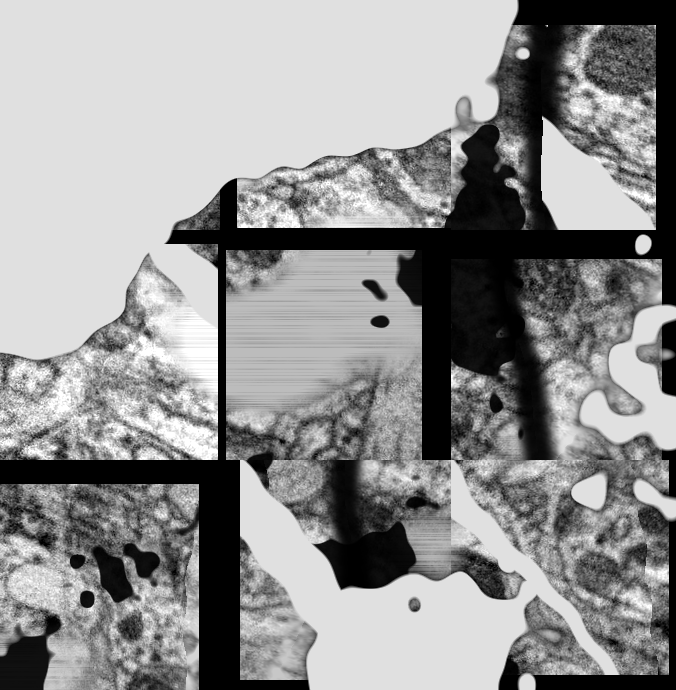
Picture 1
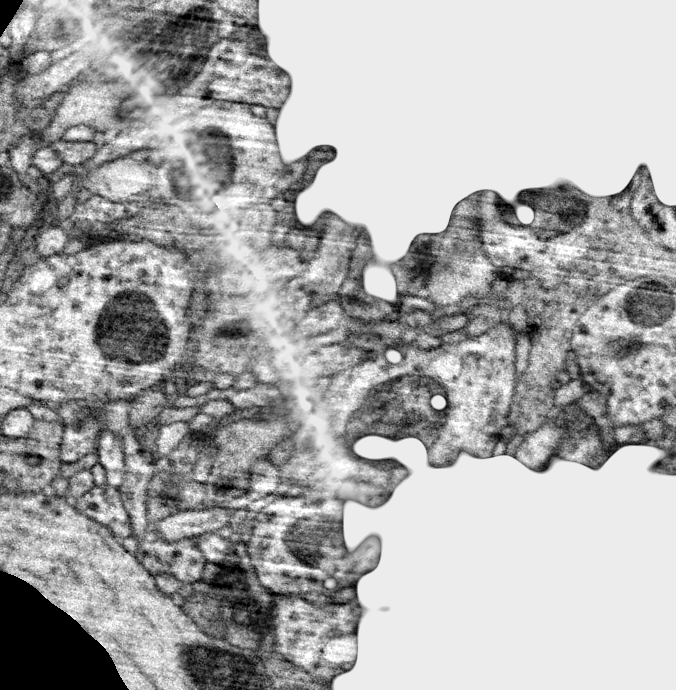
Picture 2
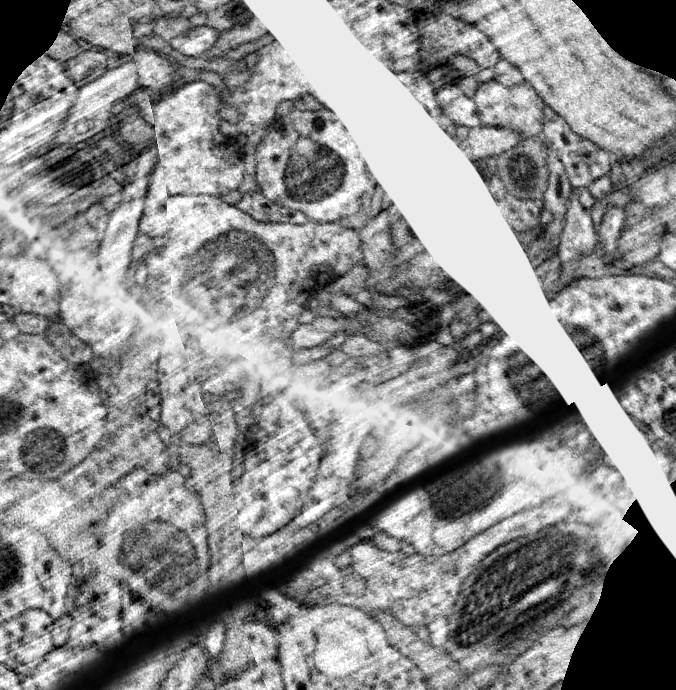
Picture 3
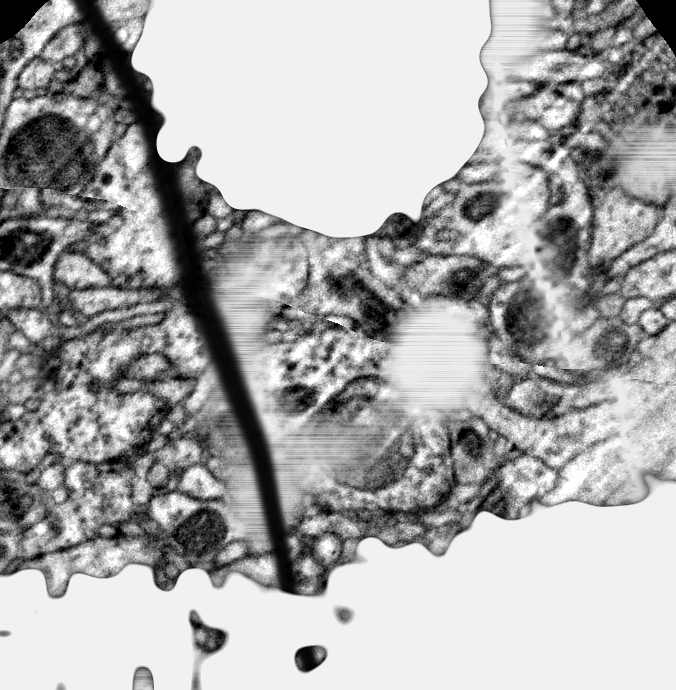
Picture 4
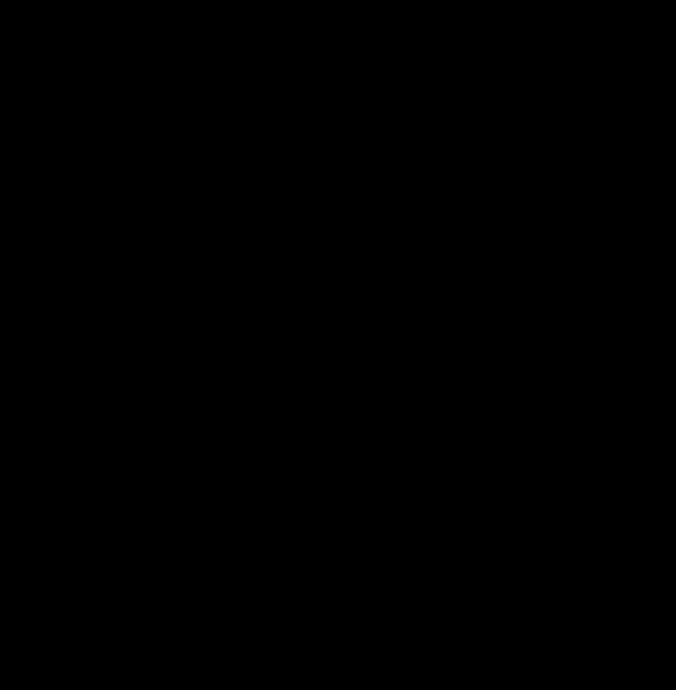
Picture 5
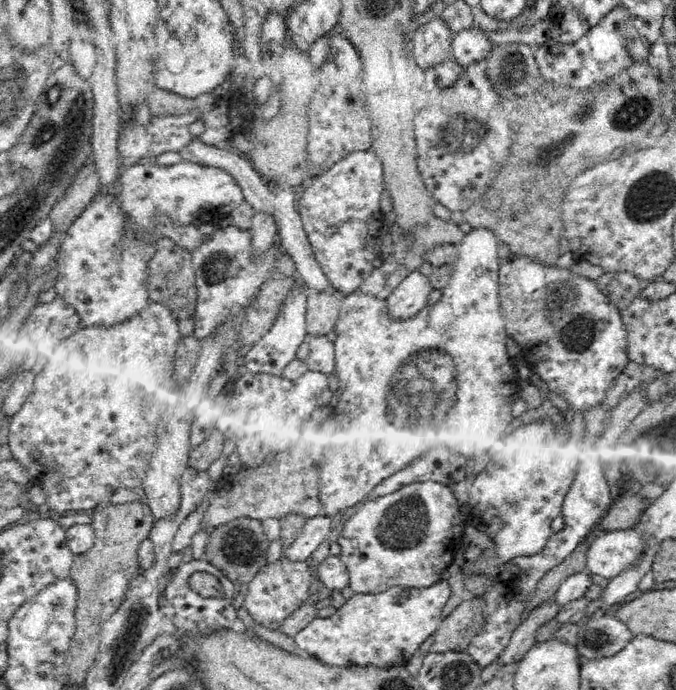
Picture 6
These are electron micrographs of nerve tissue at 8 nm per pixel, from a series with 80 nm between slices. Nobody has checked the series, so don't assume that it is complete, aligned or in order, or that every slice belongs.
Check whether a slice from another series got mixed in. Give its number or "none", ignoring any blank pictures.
4

